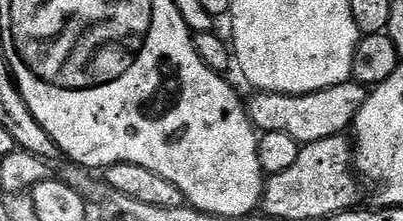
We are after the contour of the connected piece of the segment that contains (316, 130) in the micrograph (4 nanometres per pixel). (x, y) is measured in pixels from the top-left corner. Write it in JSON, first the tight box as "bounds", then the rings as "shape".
{"bounds":[246,81,369,144],"shape":[[[356,81],[342,82],[328,90],[312,94],[265,94],[252,93],[246,99],[247,115],[251,118],[256,131],[285,132],[285,136],[293,136],[300,144],[325,140],[334,134],[343,134],[354,123],[357,112],[365,104],[369,93],[366,85]]]}

